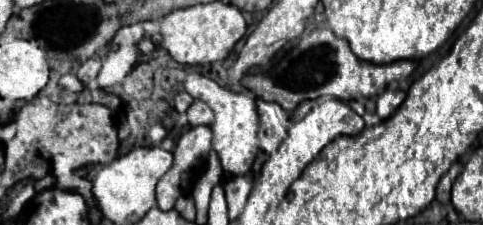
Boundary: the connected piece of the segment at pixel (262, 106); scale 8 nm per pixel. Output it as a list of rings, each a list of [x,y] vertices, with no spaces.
[[[256,101],[258,103],[258,115],[260,115],[260,125],[258,125],[258,135],[268,135],[270,141],[266,141],[266,151],[270,153],[274,149],[276,139],[282,139],[290,127],[288,113],[278,107],[278,103],[266,103],[266,101]]]

